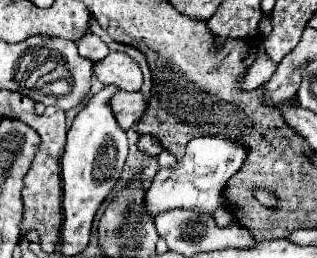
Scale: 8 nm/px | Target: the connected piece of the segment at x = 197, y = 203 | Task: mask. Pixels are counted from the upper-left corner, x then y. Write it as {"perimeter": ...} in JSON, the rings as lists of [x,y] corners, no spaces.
{"perimeter":[[[202,136],[194,138],[186,146],[186,154],[170,168],[162,168],[148,194],[146,194],[146,212],[150,212],[150,218],[156,218],[162,210],[172,208],[190,208],[196,212],[214,212],[220,204],[220,190],[226,186],[226,182],[242,168],[242,162],[246,162],[246,146],[240,142],[230,142],[224,138],[214,136]]]}

